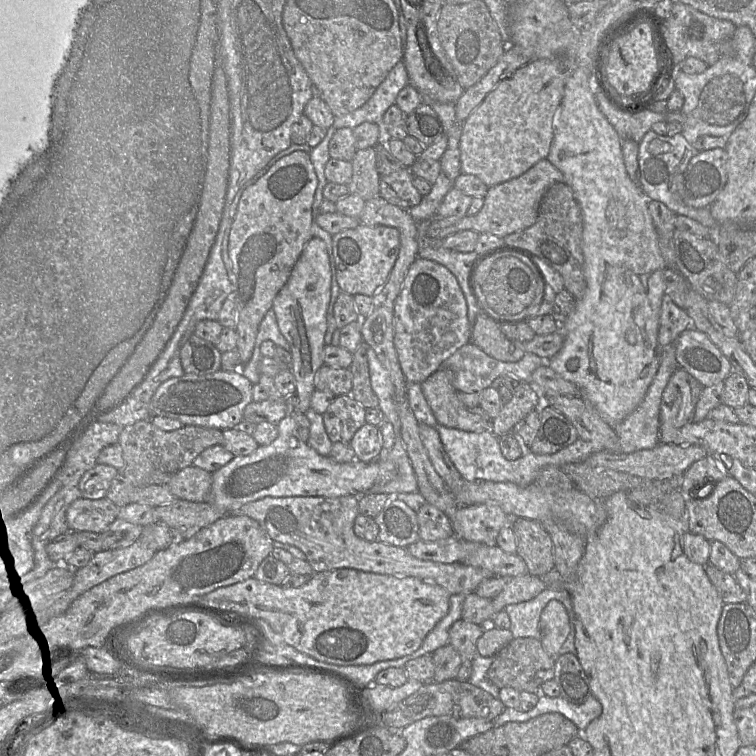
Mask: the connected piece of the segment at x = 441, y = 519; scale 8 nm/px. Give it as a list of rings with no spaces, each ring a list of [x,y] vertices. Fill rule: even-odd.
[[[425,503],[417,512],[419,539],[433,542],[454,535],[451,520],[435,506]]]

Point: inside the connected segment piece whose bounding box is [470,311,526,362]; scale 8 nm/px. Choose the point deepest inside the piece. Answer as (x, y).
(485, 332)

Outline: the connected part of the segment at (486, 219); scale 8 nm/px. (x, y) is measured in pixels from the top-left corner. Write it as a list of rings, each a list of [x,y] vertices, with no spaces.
[[[542,159],[529,170],[496,186],[488,188],[481,210],[473,216],[437,218],[426,224],[426,237],[432,240],[442,240],[464,230],[479,234],[489,233],[505,237],[514,232],[532,226],[538,217],[540,202],[545,192],[555,183],[564,182],[564,175],[548,159]]]

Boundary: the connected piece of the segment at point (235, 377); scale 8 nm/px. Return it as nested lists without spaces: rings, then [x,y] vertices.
[[[219,370],[208,375],[184,374],[163,382],[150,403],[152,417],[162,416],[194,425],[226,430],[235,428],[243,420],[245,408],[252,399],[253,384],[240,370]]]

